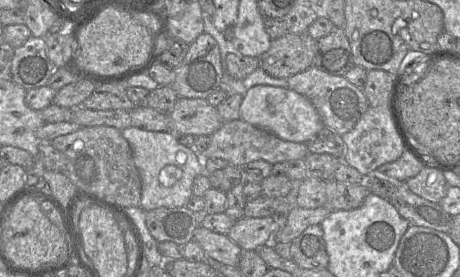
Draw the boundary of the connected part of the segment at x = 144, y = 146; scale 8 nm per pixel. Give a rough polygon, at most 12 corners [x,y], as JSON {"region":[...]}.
{"region":[[130,126],[144,211],[185,207],[203,159],[175,133]]}

